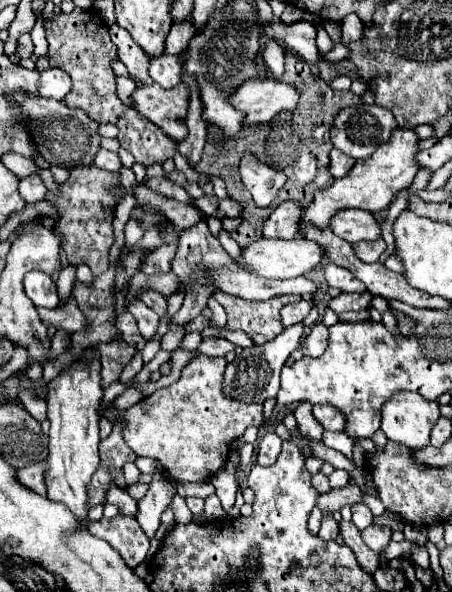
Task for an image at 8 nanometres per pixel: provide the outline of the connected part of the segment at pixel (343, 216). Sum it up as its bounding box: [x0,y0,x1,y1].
[331,210,381,244]

